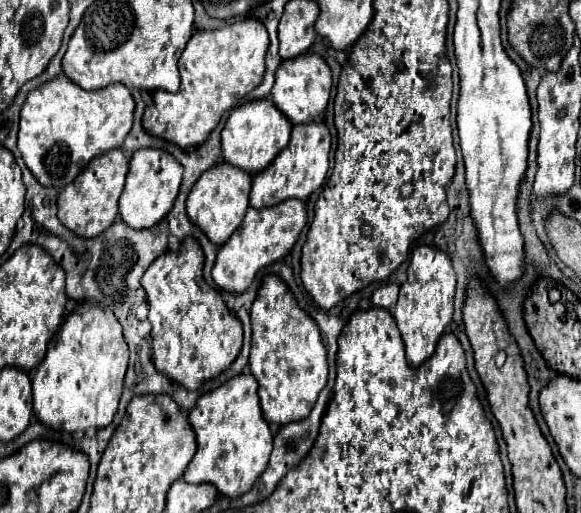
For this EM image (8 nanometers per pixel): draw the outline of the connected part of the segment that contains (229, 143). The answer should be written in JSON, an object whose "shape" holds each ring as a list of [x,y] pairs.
{"shape":[[[270,99],[248,101],[230,113],[226,127],[222,129],[224,161],[228,161],[230,165],[236,165],[252,175],[260,173],[288,145],[290,131],[292,131],[290,121],[286,121],[286,117],[282,117],[282,113],[278,113],[278,107]]]}

